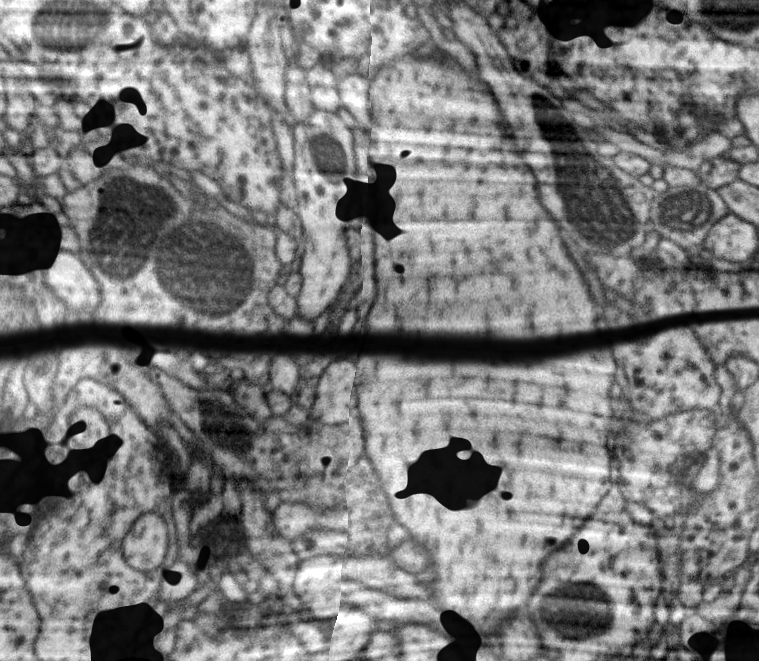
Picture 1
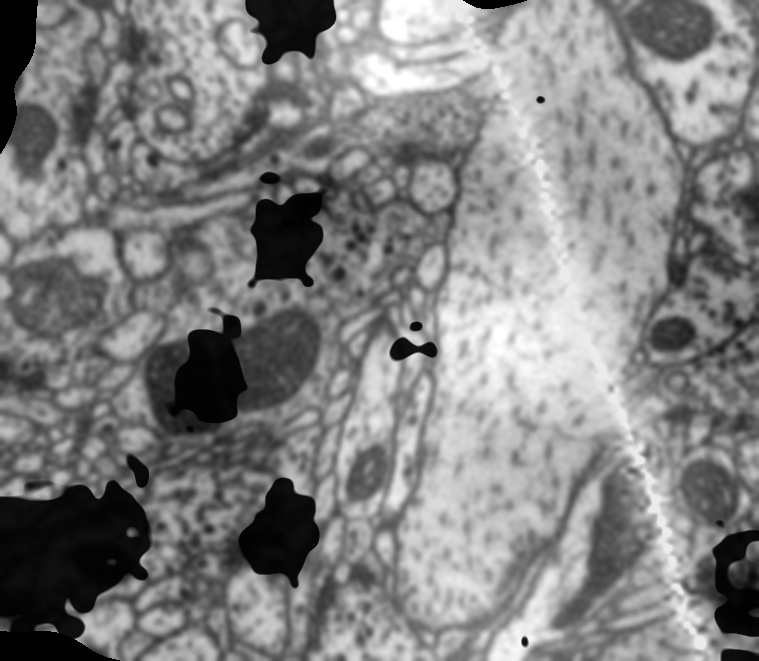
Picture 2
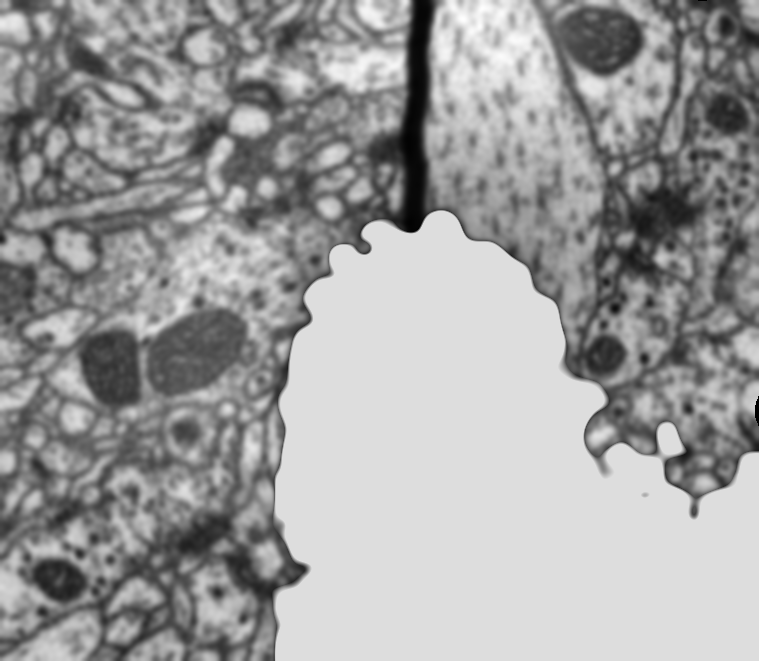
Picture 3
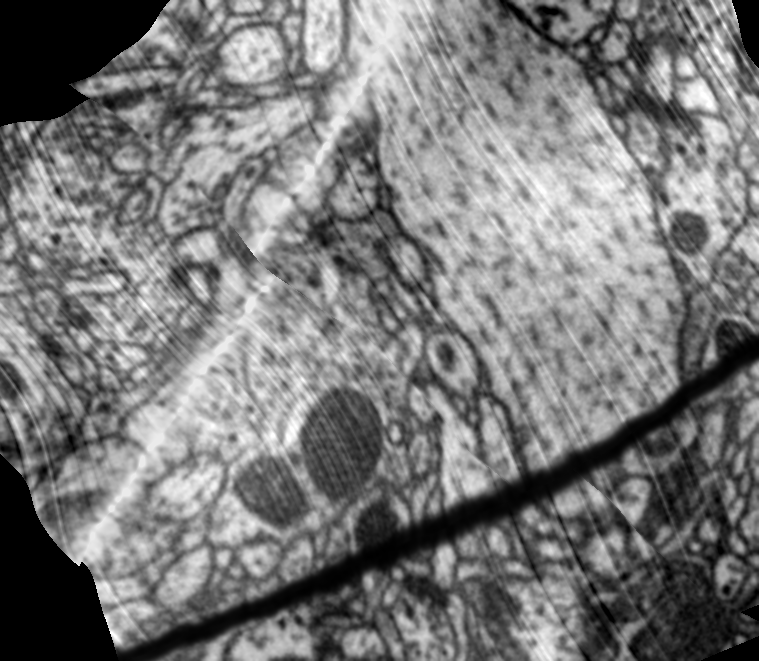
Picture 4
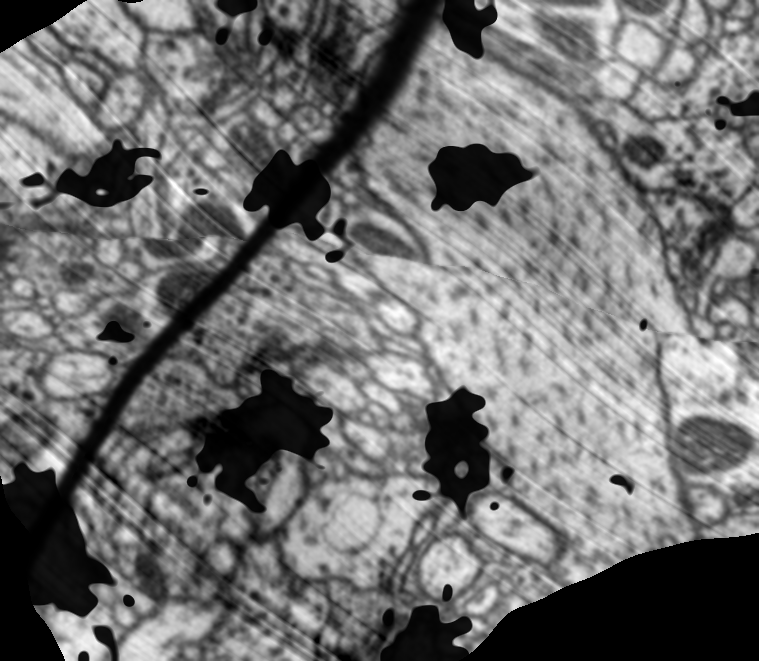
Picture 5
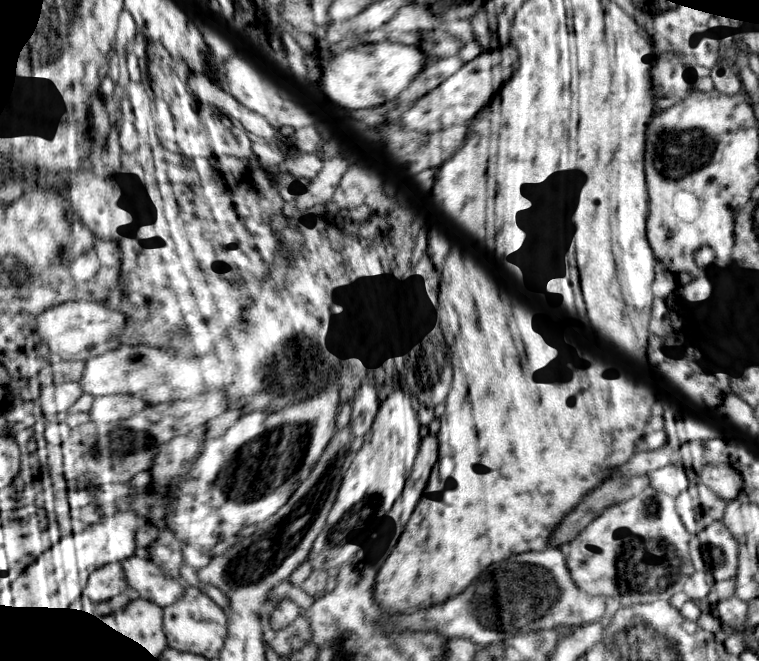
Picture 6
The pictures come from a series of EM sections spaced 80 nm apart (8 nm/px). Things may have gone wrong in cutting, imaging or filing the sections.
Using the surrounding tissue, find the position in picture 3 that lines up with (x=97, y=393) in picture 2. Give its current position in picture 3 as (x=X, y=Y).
(x=38, y=373)

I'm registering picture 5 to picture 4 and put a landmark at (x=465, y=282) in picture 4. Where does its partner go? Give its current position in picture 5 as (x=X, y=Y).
(x=412, y=272)

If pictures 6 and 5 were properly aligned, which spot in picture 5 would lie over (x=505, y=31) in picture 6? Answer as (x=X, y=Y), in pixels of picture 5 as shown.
(x=540, y=567)

